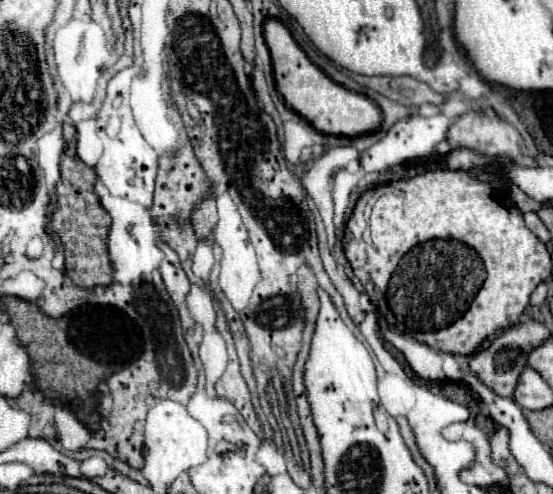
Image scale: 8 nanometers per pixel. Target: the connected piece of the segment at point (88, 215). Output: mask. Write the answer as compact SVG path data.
M74 148L62 158L62 178L56 186L58 192L58 208L52 216L50 230L58 234L66 252L66 274L74 284L82 288L108 286L112 284L114 268L108 256L108 228L112 224L108 212L102 208L96 192L94 192L94 170L86 166L76 154Z

